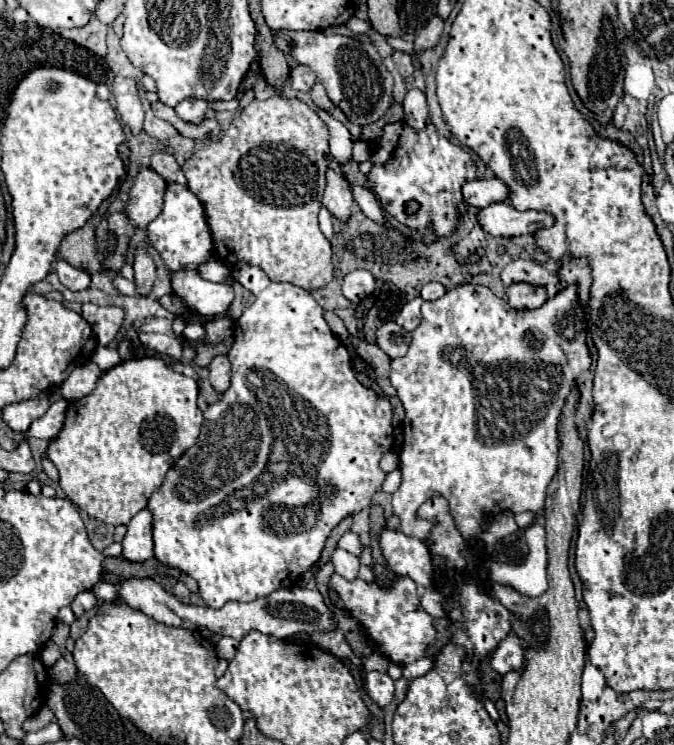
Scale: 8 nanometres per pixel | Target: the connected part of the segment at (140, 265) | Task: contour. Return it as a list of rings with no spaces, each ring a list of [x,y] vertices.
[[[137,248],[135,250],[135,288],[139,296],[149,296],[153,290],[153,282],[155,282],[155,264],[153,260],[147,256],[145,248]]]

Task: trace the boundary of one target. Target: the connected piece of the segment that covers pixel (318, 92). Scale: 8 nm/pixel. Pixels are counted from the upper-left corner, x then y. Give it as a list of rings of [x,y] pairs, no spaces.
[[[317,82],[317,84],[311,88],[309,94],[311,94],[311,100],[315,102],[315,106],[319,106],[319,108],[325,110],[325,112],[333,112],[335,104],[329,100],[329,96],[327,96],[327,92],[325,92],[325,88],[323,88],[321,82]]]

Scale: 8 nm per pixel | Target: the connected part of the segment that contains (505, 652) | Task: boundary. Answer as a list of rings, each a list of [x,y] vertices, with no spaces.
[[[511,632],[491,654],[491,668],[499,674],[507,674],[511,670],[521,670],[523,666],[523,646],[521,640]]]

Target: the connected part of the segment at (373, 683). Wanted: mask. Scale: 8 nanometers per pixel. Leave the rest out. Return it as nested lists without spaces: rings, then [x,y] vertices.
[[[367,672],[365,674],[365,688],[373,702],[377,702],[381,708],[387,706],[393,700],[393,680],[387,676],[387,672]]]

